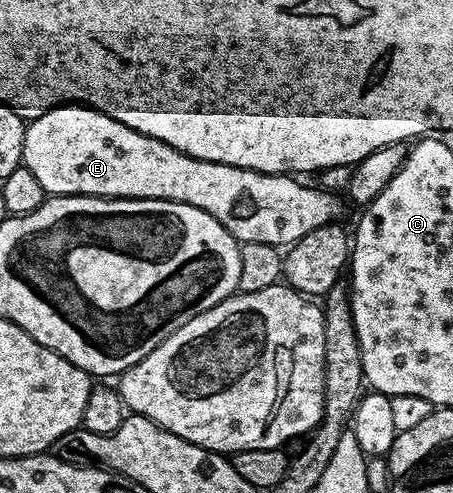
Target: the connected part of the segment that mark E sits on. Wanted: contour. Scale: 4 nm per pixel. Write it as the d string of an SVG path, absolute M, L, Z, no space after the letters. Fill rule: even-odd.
M67 103L54 107L48 113L29 120L24 133L22 166L32 169L36 181L44 185L47 196L52 195L100 195L107 199L163 199L204 209L239 244L260 241L260 245L289 248L314 229L333 224L342 218L342 203L337 194L324 191L317 185L301 187L293 174L269 175L252 169L240 169L236 165L220 165L216 161L200 161L164 145L156 137L136 133L120 121L108 117L95 107Z

